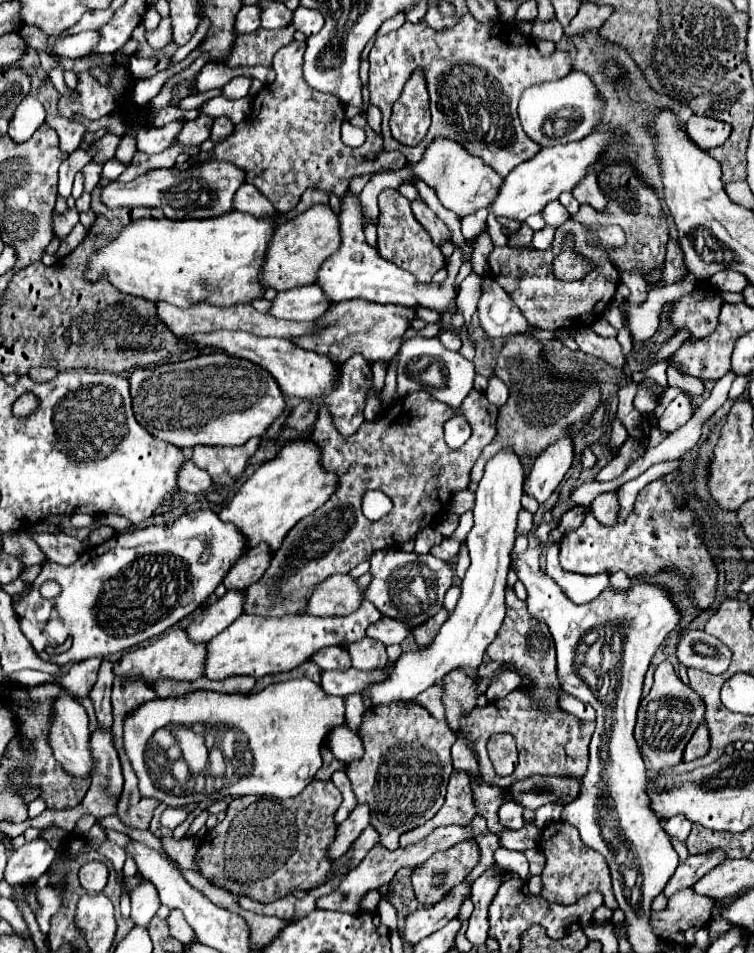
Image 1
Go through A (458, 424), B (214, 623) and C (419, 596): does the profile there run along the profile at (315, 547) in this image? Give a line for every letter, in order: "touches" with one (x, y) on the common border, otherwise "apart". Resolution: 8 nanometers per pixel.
A: touches (443, 431)
B: touches (242, 602)
C: touches (382, 549)

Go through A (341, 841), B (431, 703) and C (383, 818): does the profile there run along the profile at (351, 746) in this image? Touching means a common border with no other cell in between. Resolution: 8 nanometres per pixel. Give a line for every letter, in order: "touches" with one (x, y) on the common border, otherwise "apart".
A: apart
B: apart
C: touches (363, 751)

